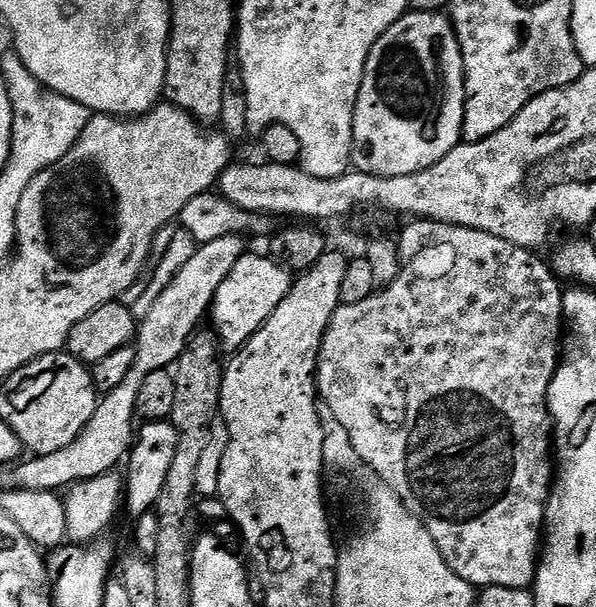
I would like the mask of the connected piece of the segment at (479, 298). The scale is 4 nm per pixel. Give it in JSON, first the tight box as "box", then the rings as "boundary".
{"box":[315,219,565,589],"boundary":[[[420,219],[408,223],[411,224],[400,235],[397,235],[401,266],[395,280],[388,287],[376,290],[374,295],[365,297],[365,301],[357,301],[357,305],[341,305],[333,313],[331,323],[328,324],[327,331],[323,334],[323,340],[319,346],[319,360],[315,365],[317,395],[322,406],[323,403],[327,406],[328,413],[332,415],[330,418],[339,423],[345,433],[348,434],[348,443],[354,445],[355,451],[359,455],[360,464],[366,465],[368,463],[376,471],[372,472],[377,476],[379,482],[385,484],[389,489],[393,489],[393,493],[405,505],[405,509],[409,509],[409,513],[413,513],[413,517],[417,517],[417,521],[421,521],[421,525],[425,525],[425,529],[429,529],[429,537],[433,537],[437,549],[441,549],[441,557],[447,562],[449,569],[453,569],[453,573],[457,573],[457,577],[469,581],[472,587],[476,589],[485,587],[527,589],[534,584],[535,573],[541,558],[541,536],[545,531],[547,498],[551,496],[551,484],[553,482],[553,420],[550,411],[547,410],[547,394],[549,393],[551,379],[555,376],[555,369],[559,366],[561,358],[561,332],[565,327],[563,317],[564,288],[561,286],[560,280],[553,274],[550,266],[544,260],[542,263],[535,256],[538,254],[534,250],[518,247],[501,237],[493,237],[493,233],[481,233],[477,229],[469,229],[468,227],[454,227],[451,223],[435,223],[432,219]]]}

